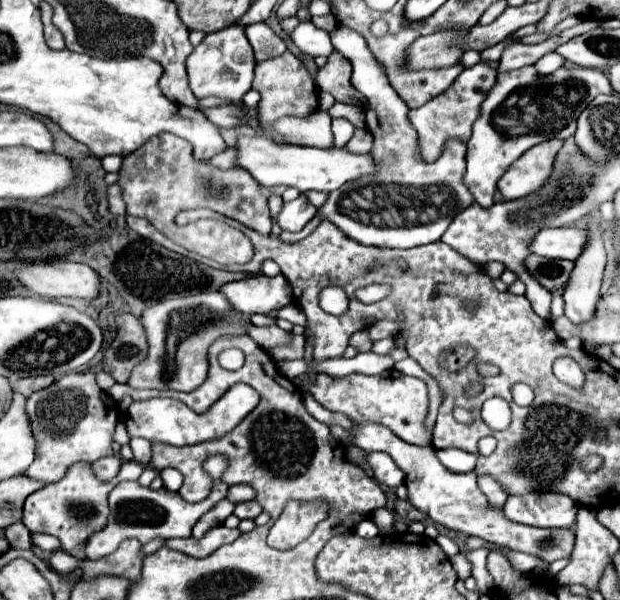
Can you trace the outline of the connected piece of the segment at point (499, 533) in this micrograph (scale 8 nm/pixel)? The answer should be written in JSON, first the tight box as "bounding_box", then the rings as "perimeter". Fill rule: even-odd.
{"bounding_box":[304,394,576,562],"perimeter":[[[304,394],[304,406],[320,422],[338,424],[344,430],[352,430],[354,444],[358,448],[362,448],[366,452],[380,450],[380,452],[390,454],[392,460],[396,462],[396,466],[406,474],[404,484],[408,488],[408,502],[416,510],[428,514],[434,522],[438,522],[450,530],[464,532],[468,536],[478,536],[490,544],[506,546],[514,552],[538,556],[546,562],[568,558],[572,554],[574,540],[576,540],[572,528],[532,528],[532,526],[520,526],[514,522],[506,522],[506,518],[502,518],[502,514],[500,514],[500,508],[490,508],[484,494],[480,494],[480,490],[476,486],[476,474],[474,472],[454,474],[454,472],[446,470],[440,464],[440,460],[436,458],[436,450],[432,446],[414,446],[414,444],[402,442],[390,430],[384,430],[384,426],[376,426],[376,424],[352,426],[352,422],[348,422],[348,418],[344,418],[344,414],[332,414],[330,410],[324,410],[310,394]]]}

